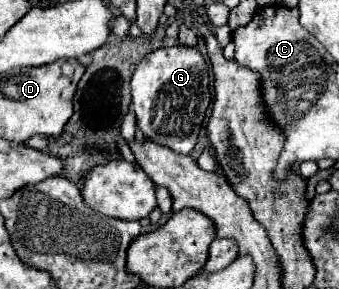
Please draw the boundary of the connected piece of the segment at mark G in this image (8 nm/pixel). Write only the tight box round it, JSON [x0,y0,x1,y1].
[132,46,210,154]

